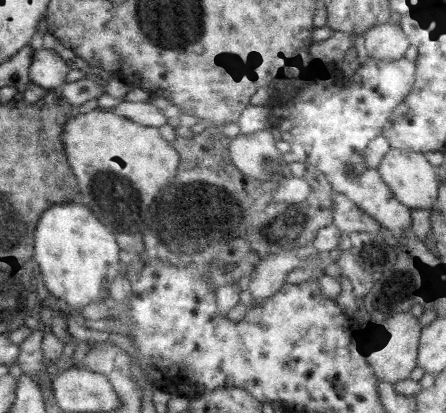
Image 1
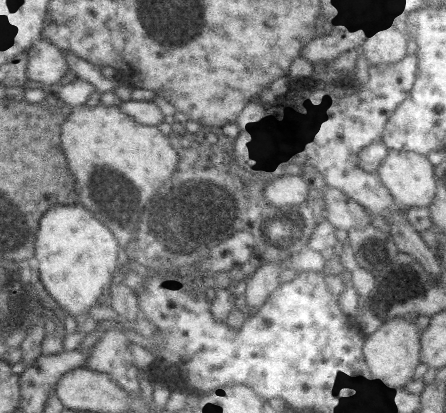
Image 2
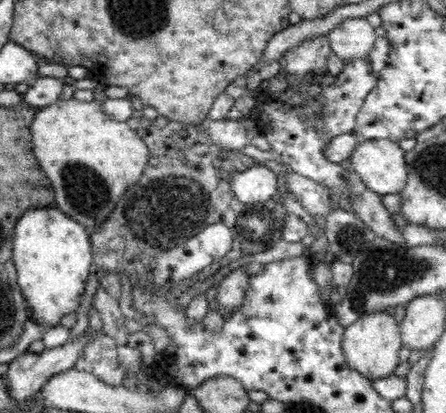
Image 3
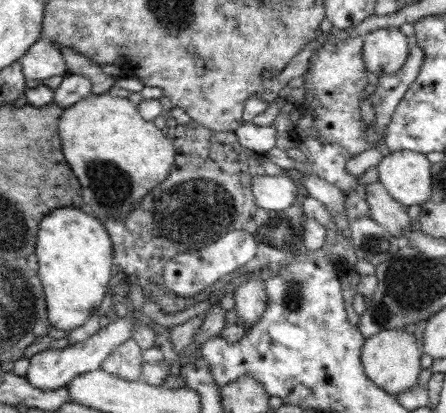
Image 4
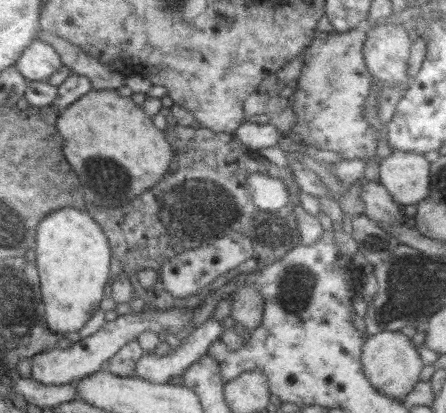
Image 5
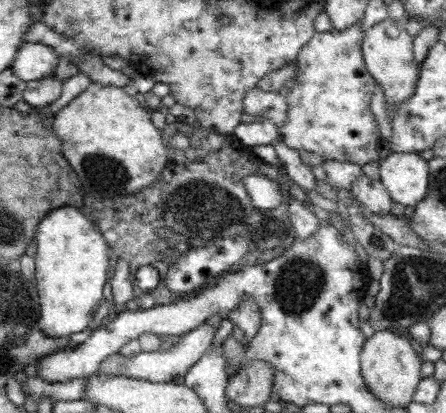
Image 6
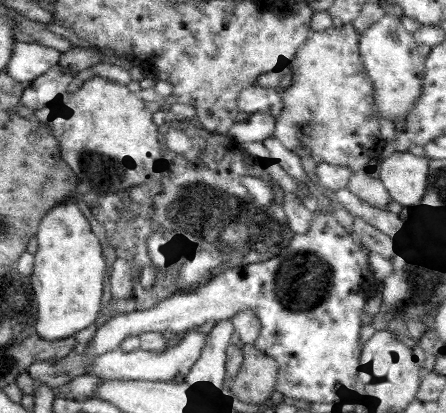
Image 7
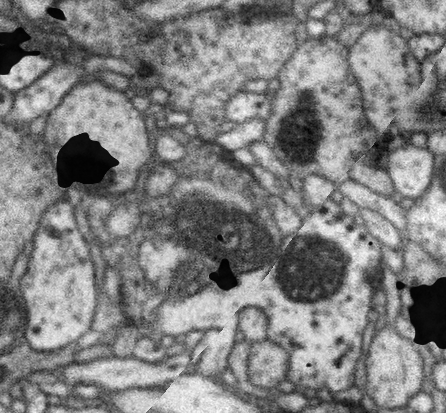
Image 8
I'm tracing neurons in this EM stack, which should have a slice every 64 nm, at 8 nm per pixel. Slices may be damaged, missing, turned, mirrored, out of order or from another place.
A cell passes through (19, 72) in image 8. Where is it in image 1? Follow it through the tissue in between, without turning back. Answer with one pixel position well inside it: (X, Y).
(47, 70)

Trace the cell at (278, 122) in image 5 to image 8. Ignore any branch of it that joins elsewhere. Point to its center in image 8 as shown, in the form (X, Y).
(244, 107)

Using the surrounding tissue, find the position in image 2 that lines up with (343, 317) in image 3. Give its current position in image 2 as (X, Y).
(364, 327)

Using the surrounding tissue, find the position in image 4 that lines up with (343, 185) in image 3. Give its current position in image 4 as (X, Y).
(369, 195)

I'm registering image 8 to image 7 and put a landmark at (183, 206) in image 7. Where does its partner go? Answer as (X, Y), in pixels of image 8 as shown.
(177, 215)

